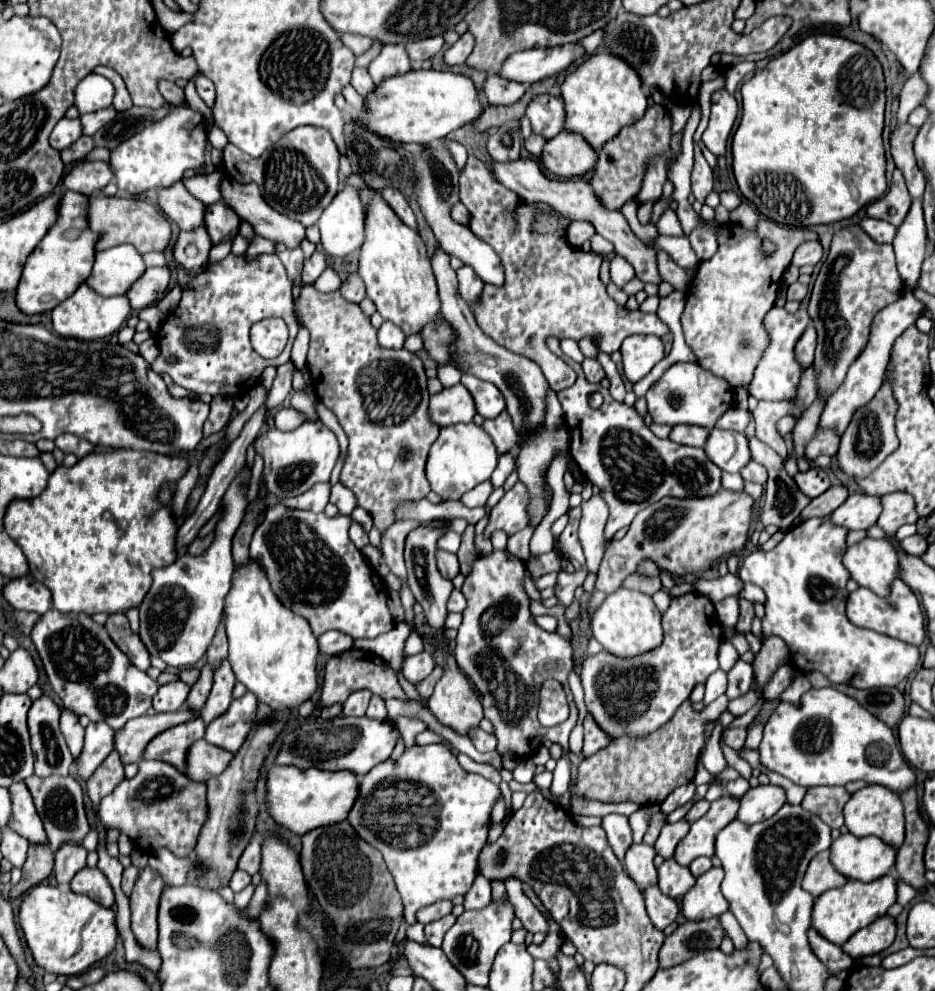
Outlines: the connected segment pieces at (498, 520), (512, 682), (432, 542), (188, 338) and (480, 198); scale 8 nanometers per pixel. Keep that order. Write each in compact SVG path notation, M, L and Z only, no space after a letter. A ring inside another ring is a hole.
M515 483L497 503L497 507L491 509L491 517L483 531L483 537L491 539L495 531L505 531L511 537L517 531L525 529L531 521L527 515L527 503L531 503L527 487L523 487L523 483Z
M507 549L491 551L489 557L475 559L473 571L461 587L461 593L467 599L467 607L463 611L463 623L459 627L453 653L459 669L471 679L475 689L481 693L483 713L485 719L489 719L493 725L493 733L497 737L497 751L501 755L511 753L517 759L529 759L543 741L553 741L563 745L565 757L557 761L550 787L555 797L561 797L563 793L567 793L571 781L567 739L577 723L577 707L573 703L567 685L567 675L573 669L573 661L571 661L573 647L557 633L547 633L533 623L527 595L521 589L523 575L525 575L525 563L513 557ZM493 649L501 657L501 661L497 663L493 661L493 657L485 657L487 653L493 655ZM481 667L487 669L485 675L481 673ZM547 679L555 679L563 683L563 691L567 693L571 713L569 719L563 721L563 725L543 729L537 721L537 707L539 707L537 701L539 701L539 687Z
M445 519L445 523L447 523L445 527L429 527L427 523L419 523L419 527L415 527L415 531L411 531L411 535L407 535L407 539L405 539L405 551L403 551L409 589L415 595L417 603L423 607L425 619L433 627L443 627L443 621L445 621L445 615L447 615L445 603L447 603L447 599L449 599L449 595L453 591L451 581L443 579L439 575L439 571L437 571L437 565L435 565L437 541L445 535L445 531L455 531L455 533L461 535L465 531L465 527L467 527L465 519Z
M229 255L197 277L189 277L179 269L177 279L183 279L183 297L177 311L165 319L157 333L161 353L151 363L157 375L167 373L177 385L193 393L239 397L259 379L261 369L267 365L279 367L289 361L289 351L297 335L297 321L293 317L291 281L277 255L261 255L251 263L247 263L245 257ZM267 317L281 317L289 327L287 347L275 359L259 357L249 343L251 325ZM167 355L177 355L177 363L167 365Z
M477 157L467 159L465 169L461 171L459 189L461 203L473 215L469 229L483 241L491 243L493 251L501 257L505 271L503 285L485 283L479 299L469 305L475 321L483 327L485 335L495 339L495 343L535 361L553 391L571 387L575 383L575 375L563 359L545 347L545 337L555 335L559 339L575 341L589 337L597 343L599 351L611 355L621 347L623 339L631 335L665 337L669 333L669 327L657 315L629 311L627 307L619 307L607 295L605 285L599 281L603 257L571 247L567 239L567 227L571 221L563 219L563 215L559 215L553 207L519 199L519 195L493 179L487 165ZM541 215L555 217L561 229L553 233L539 233L535 229L535 219L541 219Z

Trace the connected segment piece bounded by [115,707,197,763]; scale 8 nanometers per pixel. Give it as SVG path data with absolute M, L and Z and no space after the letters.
M181 707L173 713L155 713L155 715L141 715L137 719L131 719L115 731L115 751L119 751L123 763L135 763L141 759L145 745L159 735L161 731L175 727L179 723L185 723L189 719L197 717L197 713Z

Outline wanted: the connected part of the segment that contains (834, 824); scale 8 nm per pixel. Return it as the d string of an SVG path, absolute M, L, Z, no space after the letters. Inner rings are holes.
M809 787L801 807L819 815L831 829L839 829L843 825L843 807L849 797L845 787Z

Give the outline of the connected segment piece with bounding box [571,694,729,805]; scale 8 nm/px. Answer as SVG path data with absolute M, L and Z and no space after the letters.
M723 694L702 711L695 711L689 701L683 703L679 711L675 711L675 715L663 727L659 727L659 731L647 735L645 739L619 737L611 741L605 749L579 763L577 781L573 783L571 793L603 803L631 801L637 805L655 805L665 801L671 791L693 781L697 755L704 746L705 723L715 721L727 710L728 703L727 696Z

